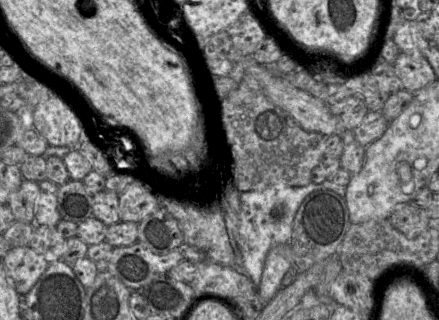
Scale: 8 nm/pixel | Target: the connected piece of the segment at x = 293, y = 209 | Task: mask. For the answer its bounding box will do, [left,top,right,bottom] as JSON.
[239,180,345,291]

